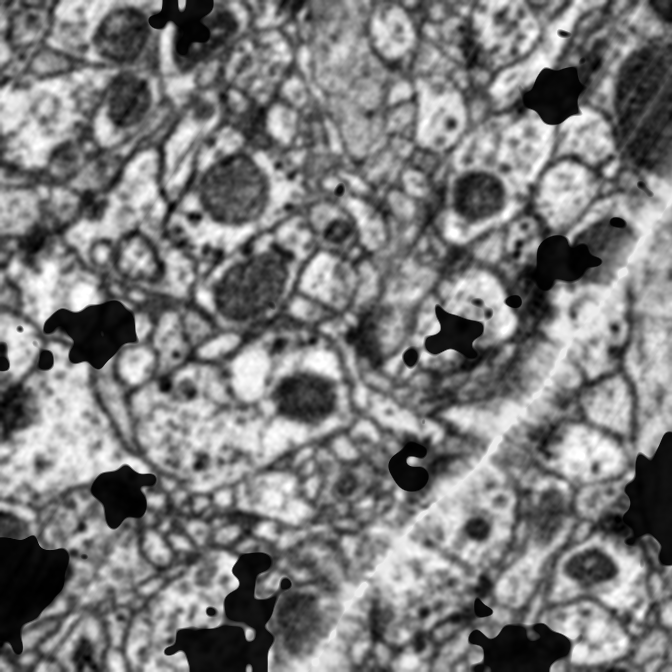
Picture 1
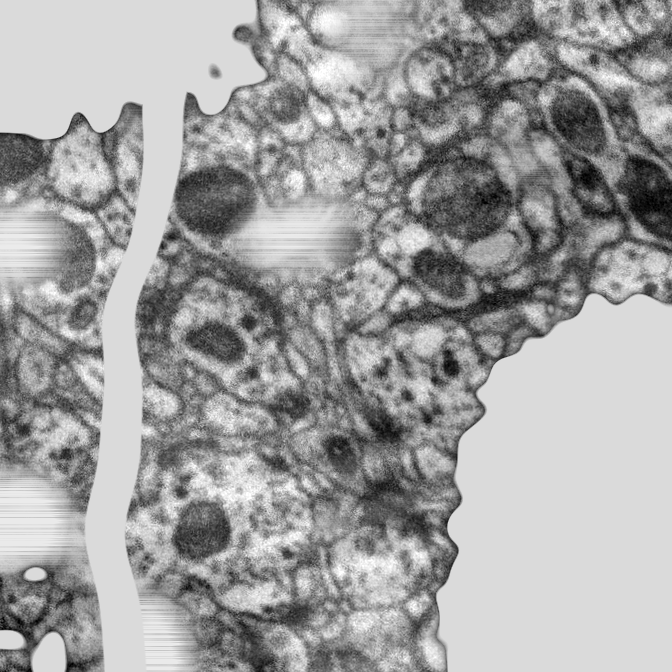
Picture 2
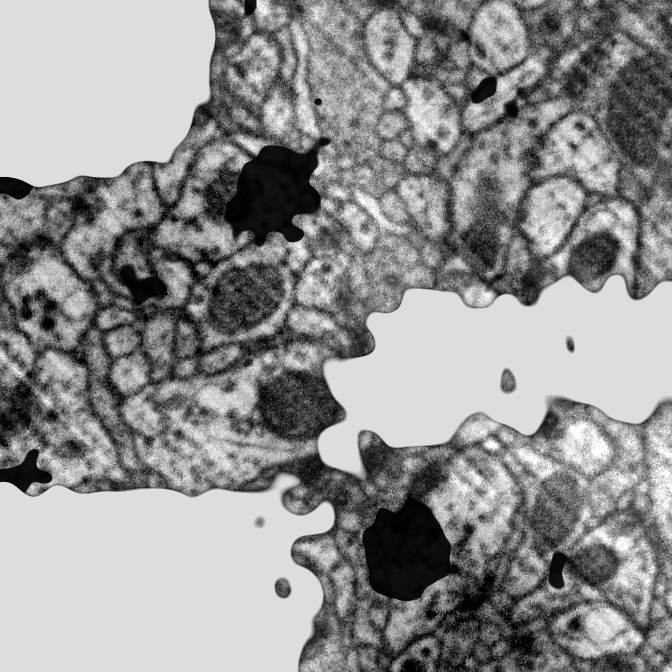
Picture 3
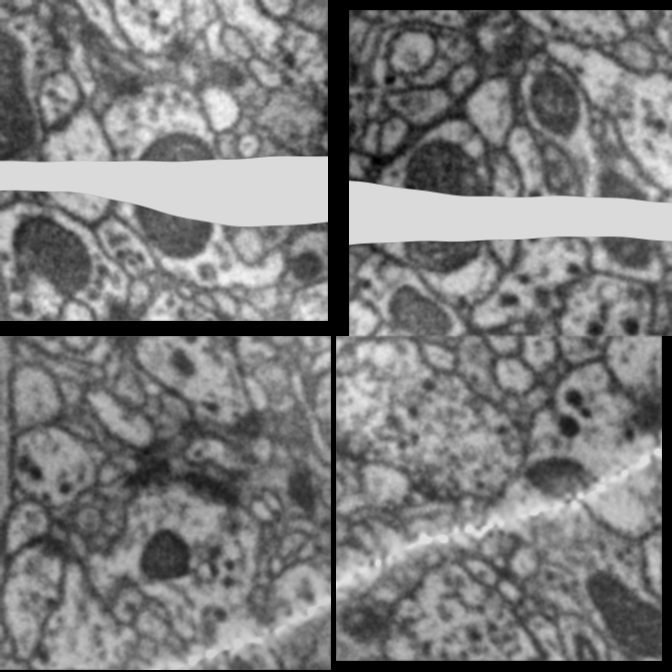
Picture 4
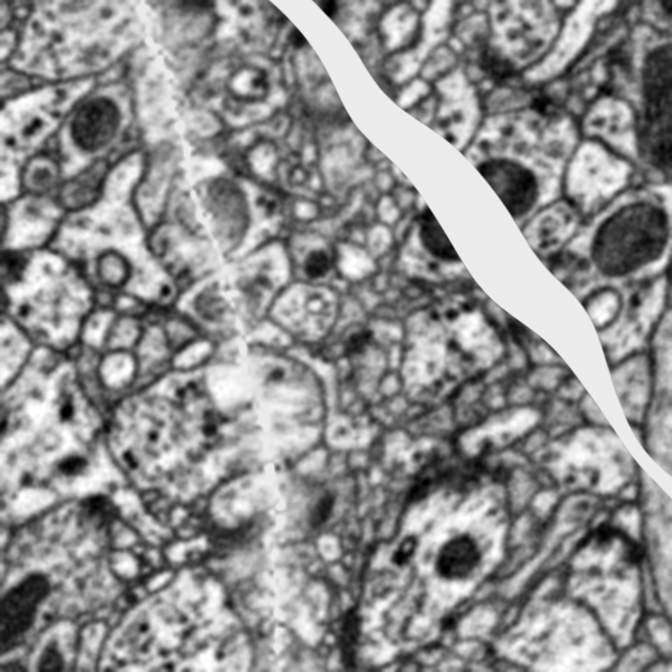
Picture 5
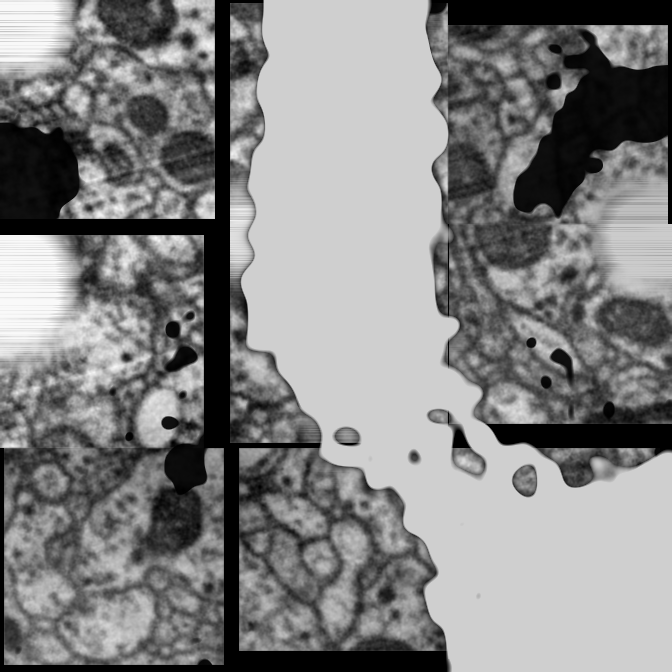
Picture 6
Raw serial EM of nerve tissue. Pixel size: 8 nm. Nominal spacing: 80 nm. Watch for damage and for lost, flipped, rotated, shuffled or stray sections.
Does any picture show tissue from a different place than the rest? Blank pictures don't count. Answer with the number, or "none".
none

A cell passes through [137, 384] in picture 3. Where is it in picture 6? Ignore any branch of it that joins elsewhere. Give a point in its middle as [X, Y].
[318, 556]

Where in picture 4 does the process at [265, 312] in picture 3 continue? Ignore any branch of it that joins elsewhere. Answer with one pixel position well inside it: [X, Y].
[404, 301]

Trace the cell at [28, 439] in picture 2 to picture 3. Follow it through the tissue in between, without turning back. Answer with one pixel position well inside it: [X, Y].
[579, 443]

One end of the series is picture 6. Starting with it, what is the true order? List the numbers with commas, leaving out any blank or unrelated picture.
6, 2, 4, 5, 1, 3

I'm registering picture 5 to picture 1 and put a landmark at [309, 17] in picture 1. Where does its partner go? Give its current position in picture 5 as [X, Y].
[294, 40]

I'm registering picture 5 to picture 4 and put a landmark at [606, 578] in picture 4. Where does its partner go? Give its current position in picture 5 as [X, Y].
[37, 572]

